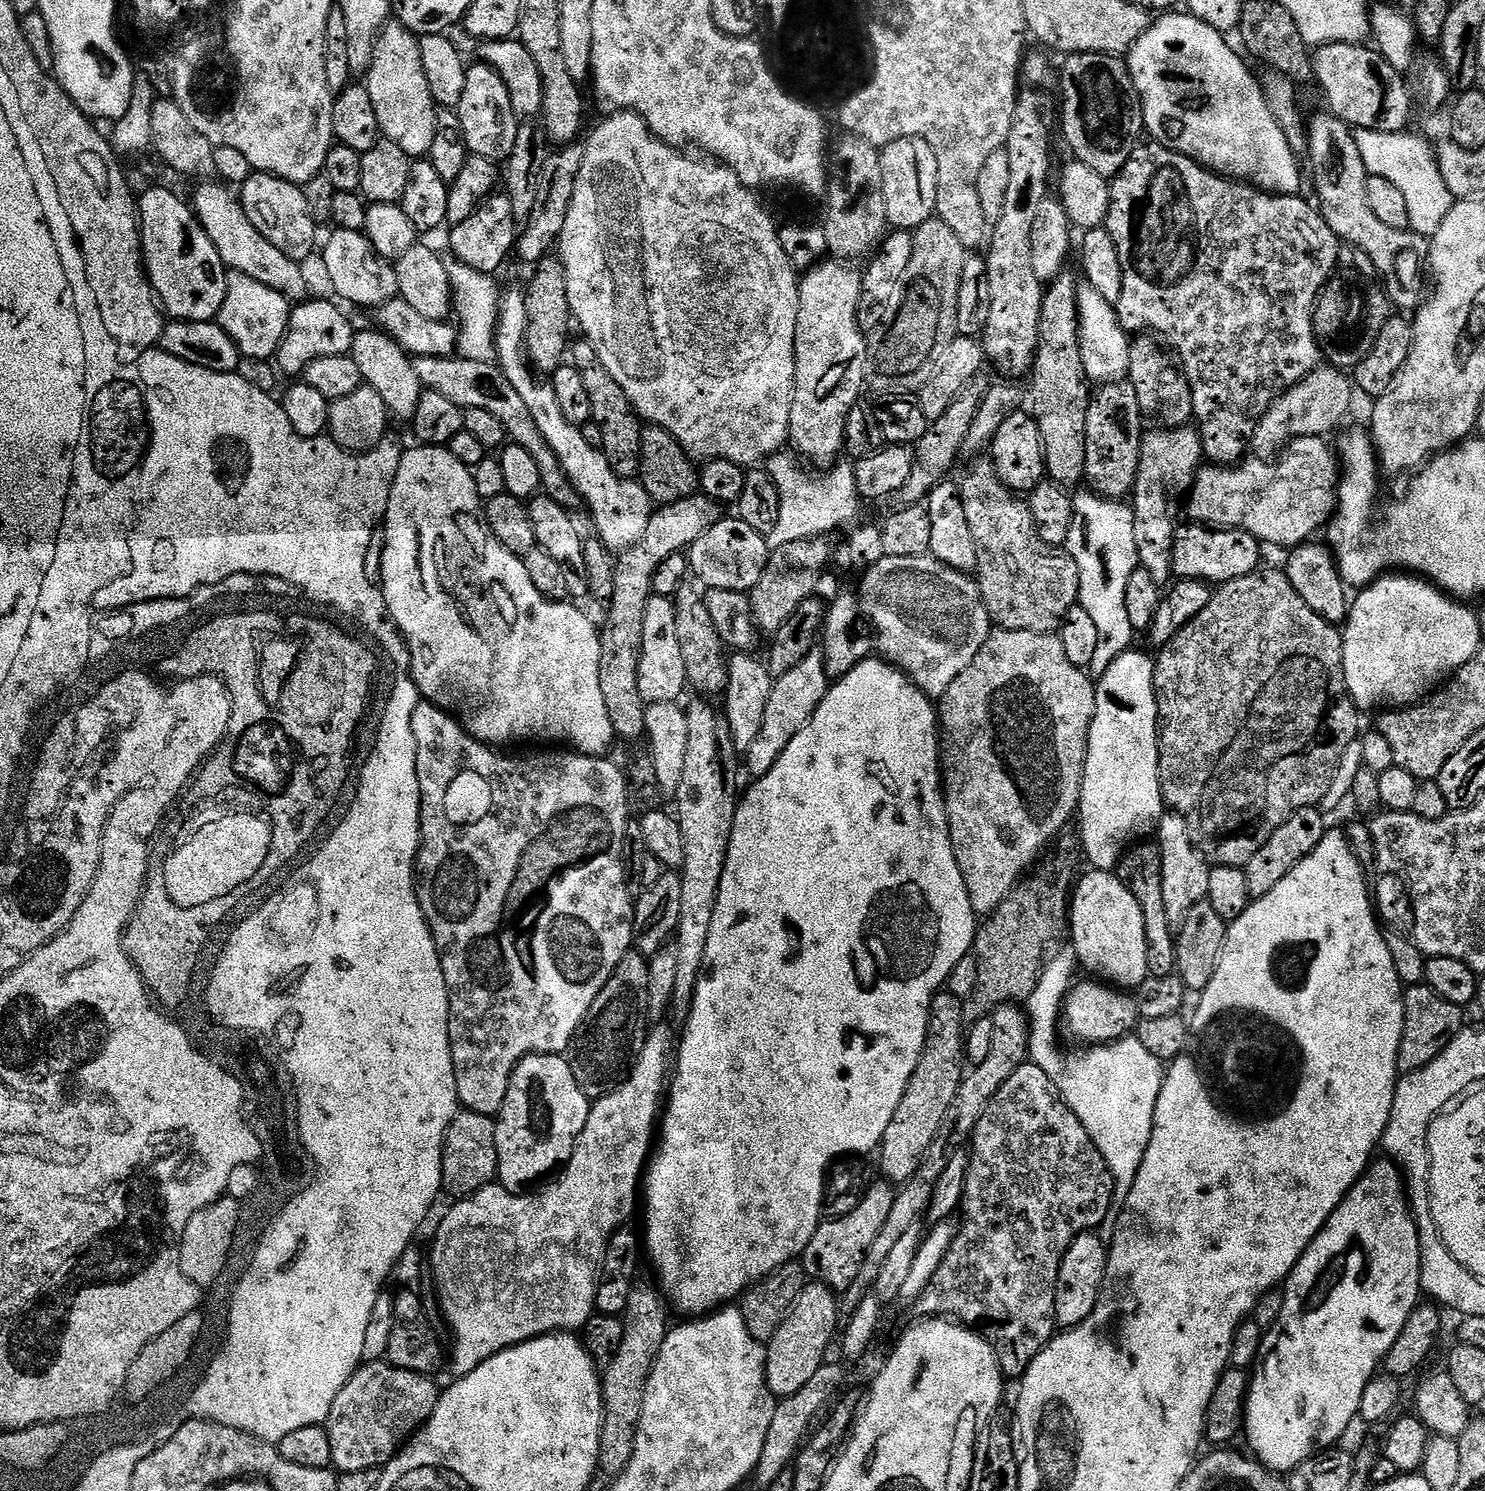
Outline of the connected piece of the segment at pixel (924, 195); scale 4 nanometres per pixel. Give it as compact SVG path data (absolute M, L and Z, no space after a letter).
M907 136L896 139L881 149L883 197L889 225L899 231L915 231L915 228L933 219L936 213L938 162L933 148L924 139Z

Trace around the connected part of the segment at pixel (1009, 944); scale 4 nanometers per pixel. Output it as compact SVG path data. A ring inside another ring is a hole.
M1052 856L1042 864L1027 878L1021 879L1012 893L976 929L974 955L978 980L971 996L964 1000L965 1021L991 1017L992 1011L1003 1004L1027 1002L1044 971L1048 947L1063 932L1065 935L1069 927L1070 893L1074 888L1072 860L1068 856Z

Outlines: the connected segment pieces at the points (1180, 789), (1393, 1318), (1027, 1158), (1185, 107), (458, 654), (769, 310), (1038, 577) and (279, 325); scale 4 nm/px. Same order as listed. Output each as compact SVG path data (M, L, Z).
M1264 566L1242 578L1234 578L1227 584L1219 585L1213 591L1212 601L1206 610L1189 620L1187 626L1177 632L1170 643L1159 649L1154 663L1156 705L1160 708L1160 789L1165 805L1184 819L1194 846L1209 865L1243 868L1250 862L1250 858L1254 858L1254 854L1258 854L1258 850L1262 850L1262 846L1266 846L1266 842L1270 842L1270 834L1274 834L1282 822L1286 822L1298 810L1319 805L1334 782L1343 751L1352 740L1357 739L1361 731L1361 713L1352 701L1344 681L1344 638L1341 629L1318 618L1318 614L1314 614L1314 610L1310 610L1310 606L1298 598L1298 590L1290 586L1287 571L1280 569L1279 572L1276 568Z
M1377 1159L1357 1180L1355 1186L1344 1195L1344 1200L1334 1210L1331 1218L1325 1222L1324 1229L1313 1238L1310 1247L1300 1255L1300 1260L1292 1267L1292 1273L1282 1285L1284 1301L1280 1304L1280 1313L1277 1314L1272 1329L1265 1334L1264 1341L1260 1344L1260 1353L1256 1356L1256 1369L1251 1369L1242 1428L1245 1433L1248 1431L1248 1444L1252 1447L1251 1455L1265 1468L1271 1468L1277 1474L1287 1474L1297 1468L1302 1461L1314 1455L1318 1446L1339 1445L1336 1443L1343 1438L1344 1431L1352 1424L1352 1419L1354 1421L1357 1419L1362 1390L1368 1385L1369 1380L1377 1375L1378 1369L1384 1363L1384 1355L1388 1353L1390 1346L1394 1346L1394 1338L1398 1338L1402 1326L1406 1324L1406 1318L1410 1316L1421 1299L1420 1229L1415 1215L1411 1211L1408 1213L1409 1197L1406 1195L1406 1180L1401 1169L1391 1159L1383 1159L1380 1161Z
M1034 1063L1018 1066L1002 1082L970 1137L962 1201L964 1217L958 1220L956 1236L942 1264L914 1301L917 1317L952 1315L965 1328L979 1332L994 1350L1001 1373L1008 1378L1023 1377L1034 1357L1057 1335L1056 1283L1062 1258L1075 1236L1099 1229L1114 1201L1108 1167L1086 1134L1086 1126L1068 1107L1046 1070Z
M1172 10L1161 20L1153 19L1149 23L1148 29L1142 34L1142 38L1138 38L1138 42L1127 53L1126 63L1132 81L1136 87L1137 94L1140 95L1140 106L1144 109L1144 126L1149 136L1155 143L1164 144L1170 150L1181 152L1184 156L1188 156L1191 160L1196 160L1204 165L1205 168L1233 180L1239 180L1246 184L1251 184L1265 192L1271 192L1277 196L1295 196L1301 191L1300 189L1300 168L1296 165L1298 160L1297 153L1293 152L1292 147L1288 145L1286 134L1282 130L1282 126L1278 126L1278 122L1274 118L1274 114L1270 110L1270 106L1264 97L1264 89L1259 79L1252 77L1250 69L1244 65L1245 57L1239 51L1235 52L1230 45L1227 44L1225 33L1214 30L1214 26L1206 26L1206 22L1202 22L1198 18L1194 18L1191 14L1184 10Z
M415 446L403 453L398 466L398 474L392 483L390 490L390 498L388 499L388 509L385 510L382 517L382 532L384 528L384 549L380 552L380 580L378 576L378 584L384 594L384 601L388 607L388 615L391 616L396 631L404 638L404 643L408 646L408 658L410 661L410 671L412 673L412 681L416 683L417 693L427 703L435 704L436 707L444 709L445 712L456 717L463 724L465 730L471 734L476 740L481 740L483 744L489 746L504 746L500 744L520 744L523 740L545 740L548 746L567 746L569 749L577 752L583 752L586 756L603 757L604 752L611 746L614 741L614 733L612 731L612 723L606 714L606 706L602 702L602 686L598 682L598 662L600 661L600 633L597 625L590 622L590 618L586 618L586 614L582 614L582 610L575 603L561 602L558 600L547 600L538 590L538 586L534 586L534 582L530 582L530 574L526 574L526 566L521 557L515 556L510 550L506 550L506 546L502 546L502 542L498 542L498 538L494 538L494 534L488 529L488 523L484 520L484 510L479 494L475 490L475 478L473 469L467 468L462 462L458 462L458 458L454 458L454 454L450 454L447 447L444 446Z
M616 110L609 116L612 117L602 121L593 130L588 144L583 145L582 170L578 170L574 198L568 203L566 226L562 226L558 241L558 255L564 264L566 294L570 298L573 321L584 331L581 332L583 339L594 346L610 378L626 390L626 398L630 398L636 407L641 421L664 428L693 461L729 460L741 466L759 465L781 451L788 440L790 406L796 381L796 323L800 309L797 269L788 261L786 250L782 250L777 227L769 223L765 205L731 168L719 162L703 164L692 156L683 156L679 147L659 140L635 111Z
M991 459L974 461L968 472L969 476L959 478L958 485L966 521L969 522L974 546L977 548L974 579L980 586L980 597L984 600L988 617L997 629L1055 633L1065 614L1077 607L1080 598L1078 566L1063 547L1047 545L1039 537L1029 505L996 477L996 468Z
M241 272L229 275L226 298L220 307L218 323L226 330L226 334L230 334L241 357L271 361L280 351L280 344L288 333L289 315L290 301L282 294L270 290L270 286L262 286L262 282L254 282L254 278L246 278L246 274Z

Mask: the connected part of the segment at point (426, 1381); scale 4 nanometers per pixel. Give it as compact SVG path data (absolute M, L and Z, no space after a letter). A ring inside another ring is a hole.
M387 1362L361 1363L346 1386L342 1386L338 1398L334 1398L334 1406L330 1406L326 1427L330 1438L332 1468L343 1474L354 1470L383 1469L384 1465L389 1464L409 1437L424 1427L434 1406L440 1401L441 1389L436 1388L434 1381L432 1376L419 1376L417 1372L396 1368Z

